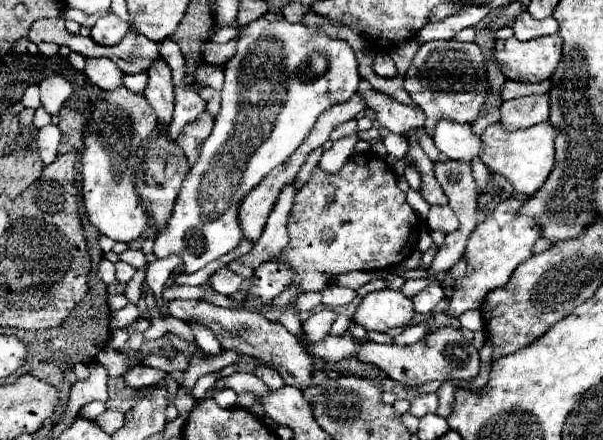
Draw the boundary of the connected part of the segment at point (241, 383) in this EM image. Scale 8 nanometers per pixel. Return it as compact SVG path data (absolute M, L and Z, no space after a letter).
M238 371L238 373L232 373L232 375L228 375L228 377L218 379L218 381L214 383L214 387L210 387L210 391L208 391L202 399L196 399L196 401L194 401L194 407L196 407L200 401L204 401L204 399L212 399L214 393L220 391L220 389L234 389L236 393L250 391L250 393L254 393L254 395L266 395L266 393L268 393L268 387L264 385L262 379L254 377L252 373L242 373L242 371Z

